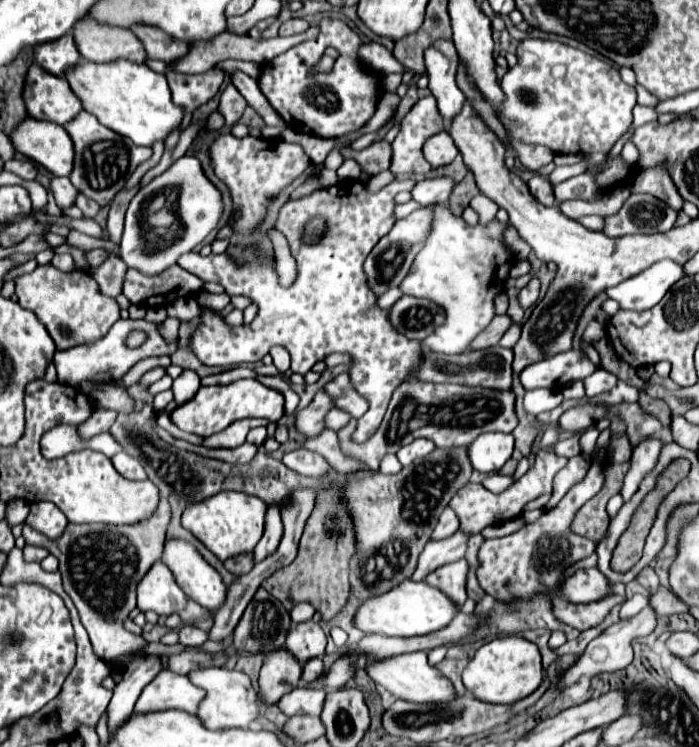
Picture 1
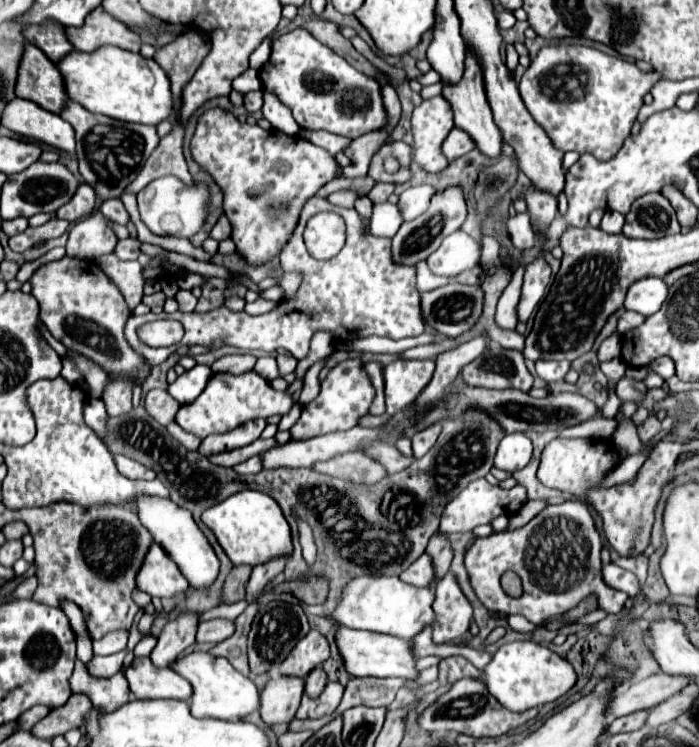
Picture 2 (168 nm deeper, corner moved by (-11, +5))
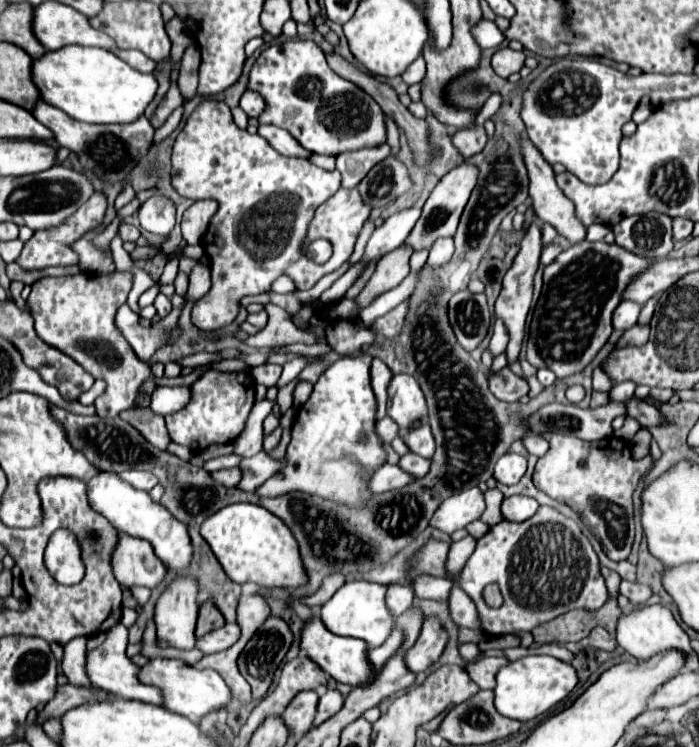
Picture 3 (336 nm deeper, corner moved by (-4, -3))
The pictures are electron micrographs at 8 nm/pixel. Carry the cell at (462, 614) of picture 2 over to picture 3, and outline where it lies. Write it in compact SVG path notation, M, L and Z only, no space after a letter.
M428 618L422 626L418 640L404 654L404 662L408 670L418 674L430 668L440 658L444 646L446 646L446 632L442 630L440 620Z

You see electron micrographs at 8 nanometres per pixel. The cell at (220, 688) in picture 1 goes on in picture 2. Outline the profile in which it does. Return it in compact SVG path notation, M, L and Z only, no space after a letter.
M193 652L171 664L173 670L179 670L193 686L191 696L191 714L195 718L219 718L219 720L241 720L249 716L259 706L259 690L255 682L239 674L227 658L215 658L207 652Z

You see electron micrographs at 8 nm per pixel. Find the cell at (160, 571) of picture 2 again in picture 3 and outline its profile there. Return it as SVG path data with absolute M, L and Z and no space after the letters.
M118 534L110 564L116 580L126 588L154 588L166 574L166 568L160 558L156 558L154 548L146 540L132 538L128 534Z

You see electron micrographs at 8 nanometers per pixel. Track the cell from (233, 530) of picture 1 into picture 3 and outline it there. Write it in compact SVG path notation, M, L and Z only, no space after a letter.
M230 504L212 514L202 524L200 532L210 544L228 578L238 584L254 582L262 588L300 588L308 582L294 534L284 522L280 522L280 518L258 504Z

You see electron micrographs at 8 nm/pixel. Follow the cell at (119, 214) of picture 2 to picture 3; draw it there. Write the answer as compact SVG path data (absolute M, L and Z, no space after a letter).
M120 224L120 238L124 242L136 242L140 238L140 230L136 226L130 226L130 224Z

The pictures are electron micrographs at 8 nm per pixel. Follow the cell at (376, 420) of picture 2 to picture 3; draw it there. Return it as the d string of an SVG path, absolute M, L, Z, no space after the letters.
M382 418L382 420L378 420L378 426L376 426L376 430L380 432L380 438L384 440L384 442L392 442L396 436L398 436L398 424L392 420L392 418Z

